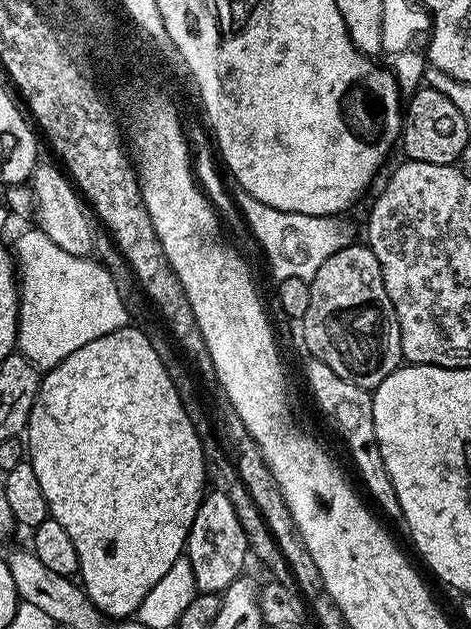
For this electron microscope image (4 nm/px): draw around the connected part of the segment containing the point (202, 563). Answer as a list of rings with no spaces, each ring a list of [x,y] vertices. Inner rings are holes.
[[[221,489],[212,491],[198,507],[196,521],[192,521],[192,529],[186,538],[184,555],[191,563],[199,588],[224,589],[243,574],[242,566],[246,563],[246,555],[248,559],[248,548],[244,529],[240,529],[240,521],[236,521],[236,509],[232,509],[232,501],[228,501]]]

